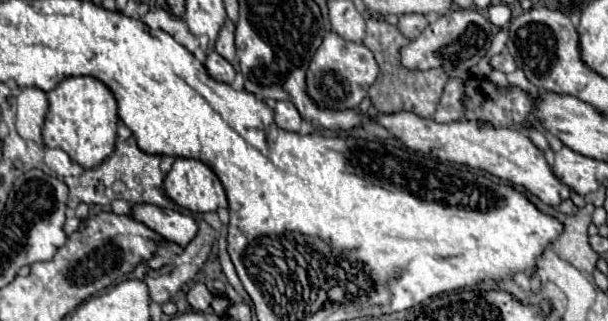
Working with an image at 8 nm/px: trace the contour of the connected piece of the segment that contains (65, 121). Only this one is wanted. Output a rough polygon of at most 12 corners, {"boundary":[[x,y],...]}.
{"boundary":[[94,77],[48,93],[46,147],[84,169],[112,151],[118,105]]}

